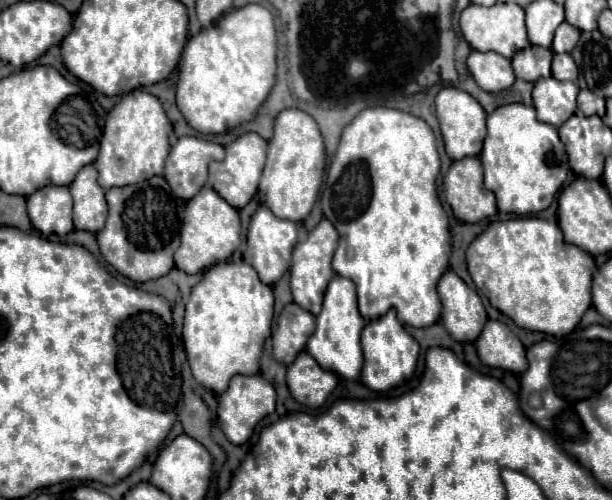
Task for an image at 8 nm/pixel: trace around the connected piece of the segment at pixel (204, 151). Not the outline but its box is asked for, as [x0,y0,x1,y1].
[164,136,224,200]

